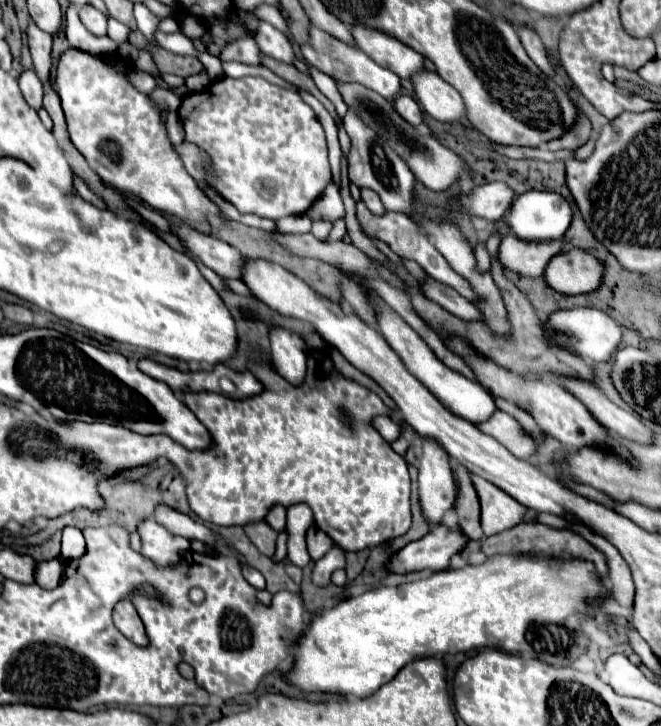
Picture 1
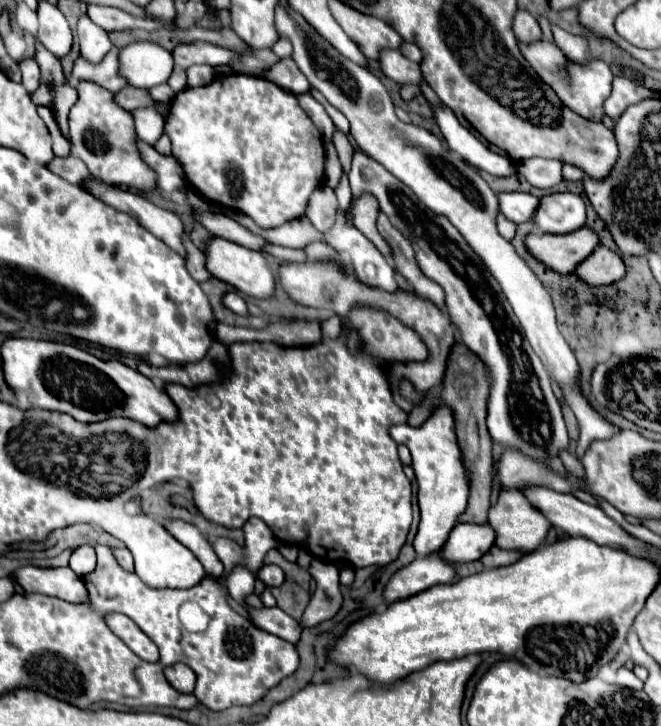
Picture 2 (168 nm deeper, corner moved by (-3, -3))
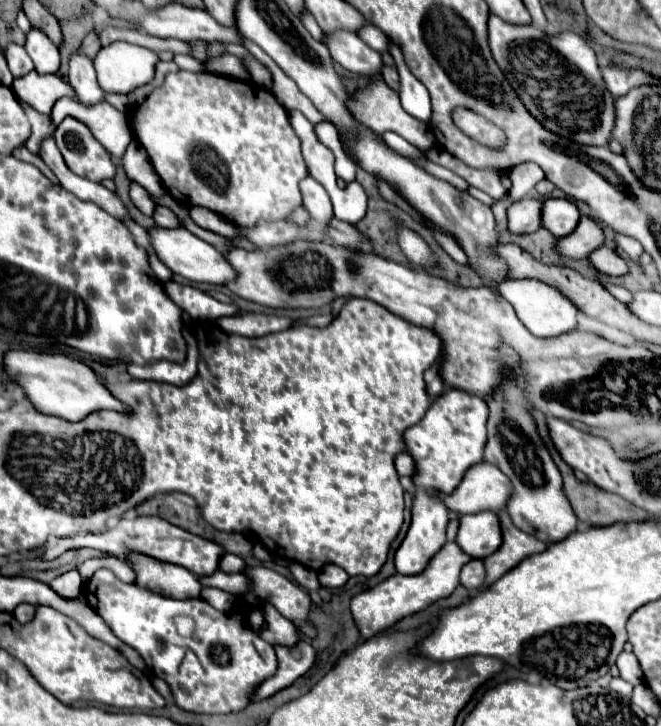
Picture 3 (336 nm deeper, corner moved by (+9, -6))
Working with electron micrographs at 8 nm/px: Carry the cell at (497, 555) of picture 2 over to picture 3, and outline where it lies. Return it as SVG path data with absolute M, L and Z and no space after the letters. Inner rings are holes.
M472 560L468 562L464 568L462 568L462 574L460 574L460 584L468 590L474 590L474 588L480 588L484 584L484 564L482 560Z

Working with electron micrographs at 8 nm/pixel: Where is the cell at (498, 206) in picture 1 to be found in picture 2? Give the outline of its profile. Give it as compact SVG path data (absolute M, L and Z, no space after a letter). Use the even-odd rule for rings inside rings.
M498 193L498 201L500 201L500 211L512 223L530 221L538 207L538 199L530 193Z

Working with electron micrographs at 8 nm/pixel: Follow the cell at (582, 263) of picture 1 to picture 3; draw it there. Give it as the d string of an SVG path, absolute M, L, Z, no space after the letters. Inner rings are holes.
M602 246L602 248L594 250L594 252L590 254L590 260L592 260L592 264L594 264L600 272L604 272L604 274L608 274L608 276L622 276L622 274L628 272L626 262L624 262L612 248L608 248L608 246Z

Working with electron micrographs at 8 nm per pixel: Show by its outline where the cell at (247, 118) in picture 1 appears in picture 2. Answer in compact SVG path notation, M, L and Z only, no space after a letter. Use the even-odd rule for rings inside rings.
M238 73L238 75L224 75L224 77L216 77L210 85L206 87L188 87L184 91L180 91L172 105L170 105L170 115L168 115L168 121L166 121L166 127L164 131L168 133L170 141L172 141L172 155L176 155L178 163L184 167L184 173L186 173L186 179L192 187L196 187L198 191L202 191L202 195L222 207L228 207L228 209L236 209L236 211L242 211L246 213L248 217L252 217L260 227L278 227L290 219L296 219L296 217L302 217L304 211L306 211L306 205L308 205L308 197L312 195L312 191L322 183L324 179L324 141L322 141L322 135L318 131L318 127L312 123L312 119L306 115L306 111L298 105L298 99L294 93L290 91L284 91L282 87L274 85L272 81L268 79L260 79L260 77L252 77L252 75L244 75L244 73Z

